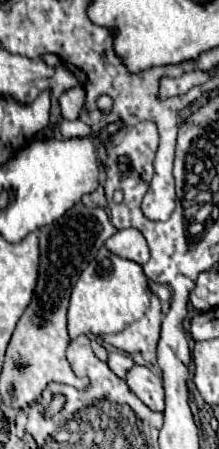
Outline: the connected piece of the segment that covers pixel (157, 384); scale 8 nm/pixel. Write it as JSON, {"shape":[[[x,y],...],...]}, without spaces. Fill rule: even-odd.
{"shape":[[[135,366],[127,374],[125,380],[131,386],[131,390],[139,396],[139,400],[143,400],[153,412],[163,412],[165,410],[165,390],[163,390],[163,382],[149,368]]]}

